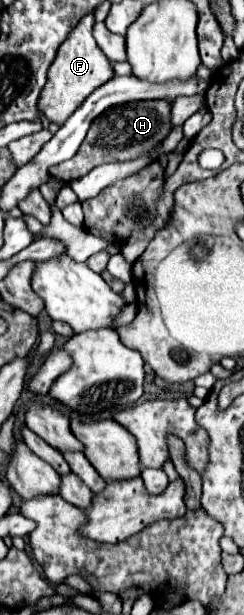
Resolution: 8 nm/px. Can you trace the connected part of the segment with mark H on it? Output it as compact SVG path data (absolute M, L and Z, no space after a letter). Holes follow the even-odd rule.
M166 100L128 102L128 104L122 104L122 106L108 108L104 114L100 114L92 122L88 136L82 142L76 156L62 162L62 164L50 166L50 176L64 180L64 182L78 180L100 164L138 158L146 150L160 144L168 134L170 134L170 102L166 102ZM114 122L116 122L116 126L114 126Z

